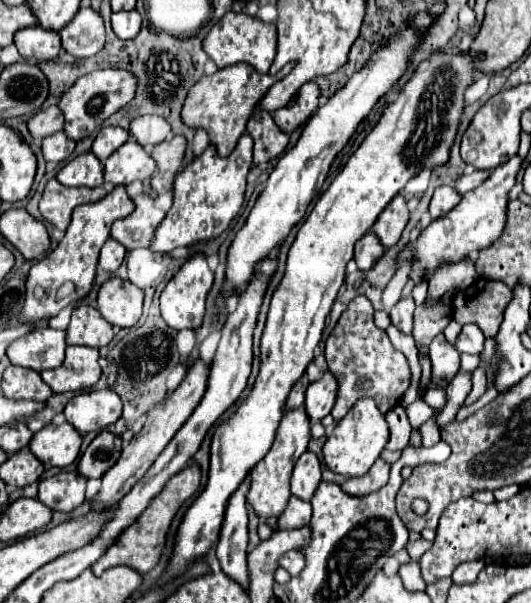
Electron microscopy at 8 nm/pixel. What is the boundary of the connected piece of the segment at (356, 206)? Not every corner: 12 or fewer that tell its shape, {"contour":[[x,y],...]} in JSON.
{"contour":[[430,52],[288,252],[260,374],[214,432],[158,584],[250,578],[248,472],[314,360],[354,244],[450,160],[482,54]]}

